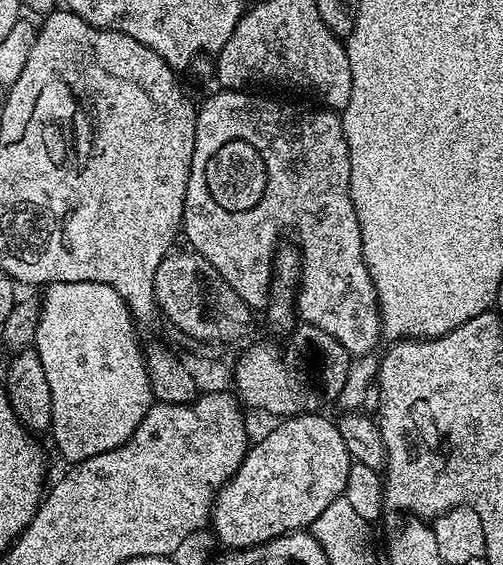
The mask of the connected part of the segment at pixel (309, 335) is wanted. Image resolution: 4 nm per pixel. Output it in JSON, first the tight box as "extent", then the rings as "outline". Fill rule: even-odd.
{"extent":[233,323,353,418],"outline":[[[300,323],[286,337],[287,345],[283,348],[283,353],[279,356],[279,348],[275,344],[255,344],[243,357],[234,365],[233,368],[233,388],[237,393],[240,401],[248,409],[260,408],[263,412],[268,412],[274,418],[286,418],[300,414],[315,414],[320,411],[322,404],[335,404],[339,399],[341,390],[345,390],[345,382],[349,378],[351,361],[353,359],[350,352],[333,338],[333,334],[325,334],[312,324]],[[279,388],[292,388],[295,393],[292,396],[286,396],[285,393],[279,392]]]}

